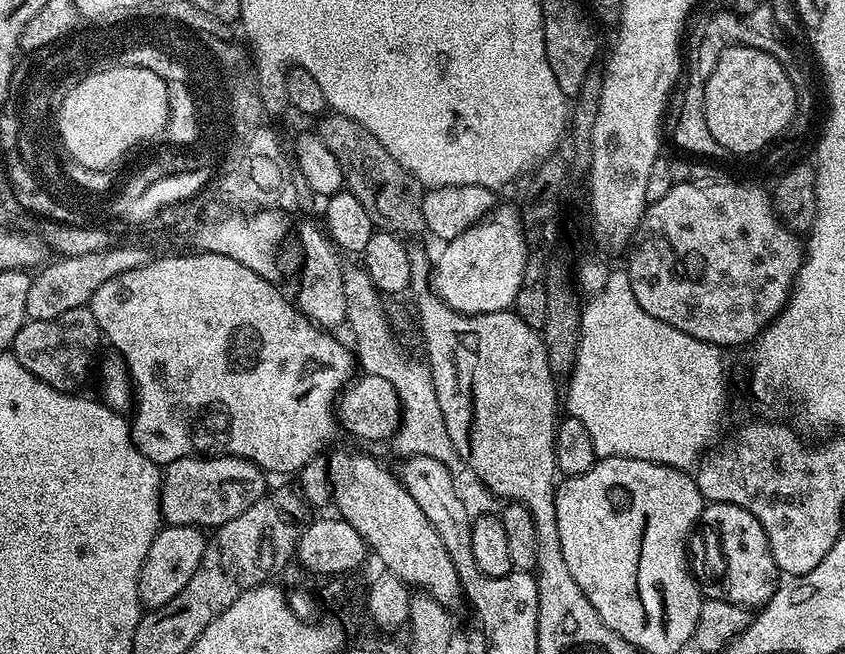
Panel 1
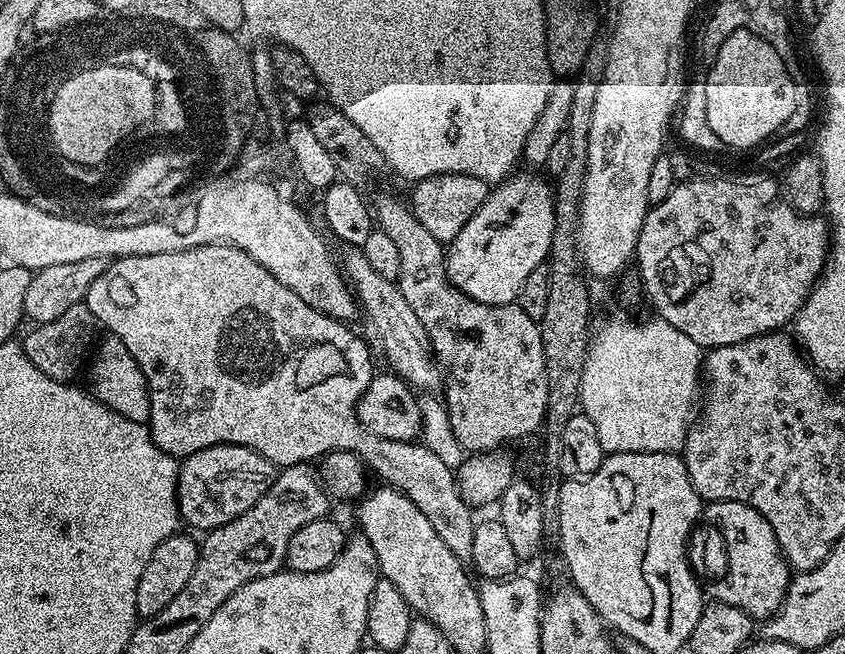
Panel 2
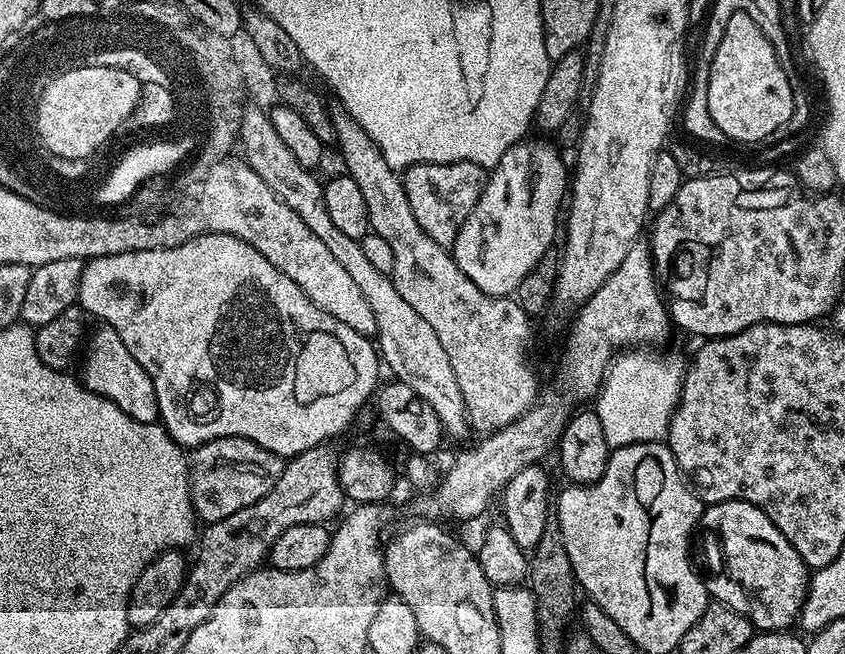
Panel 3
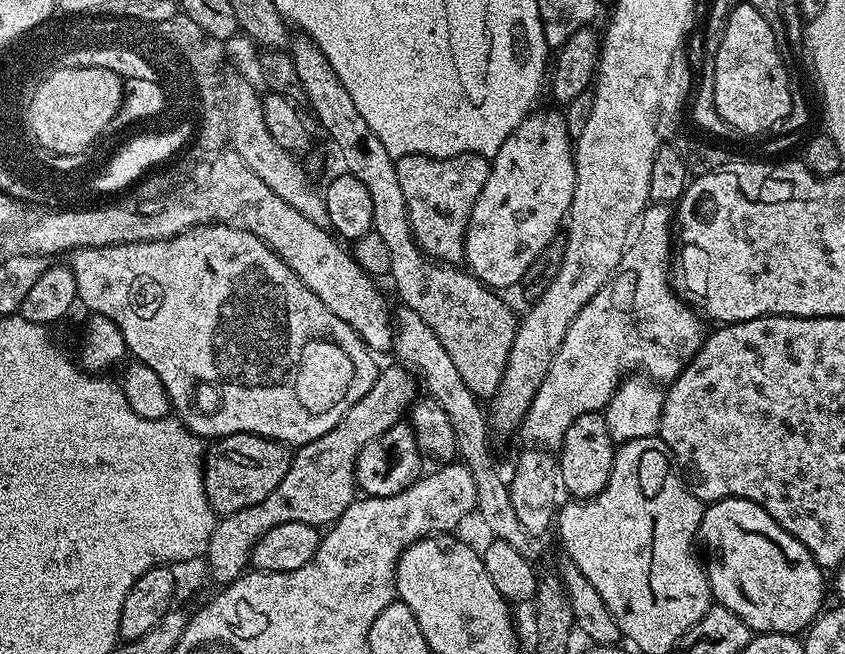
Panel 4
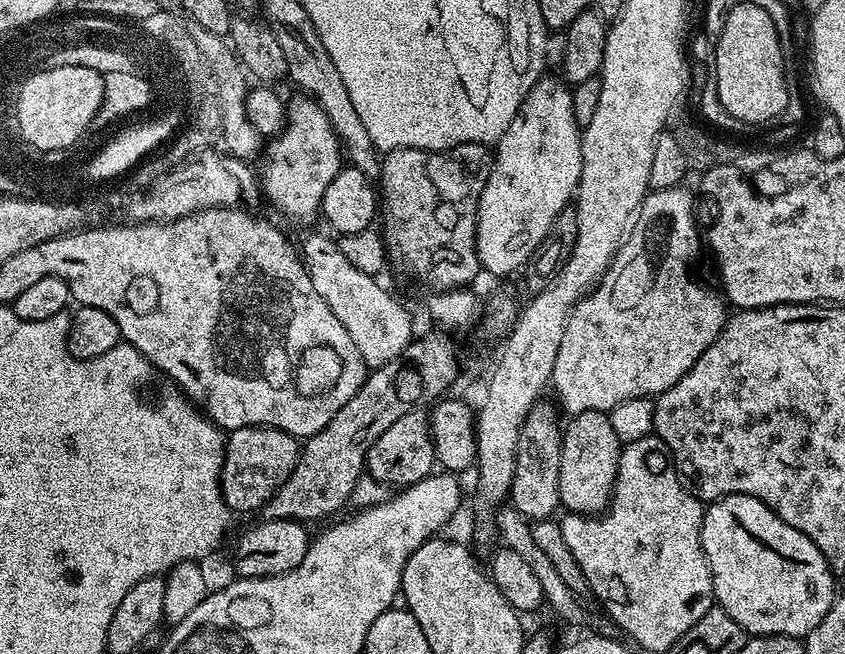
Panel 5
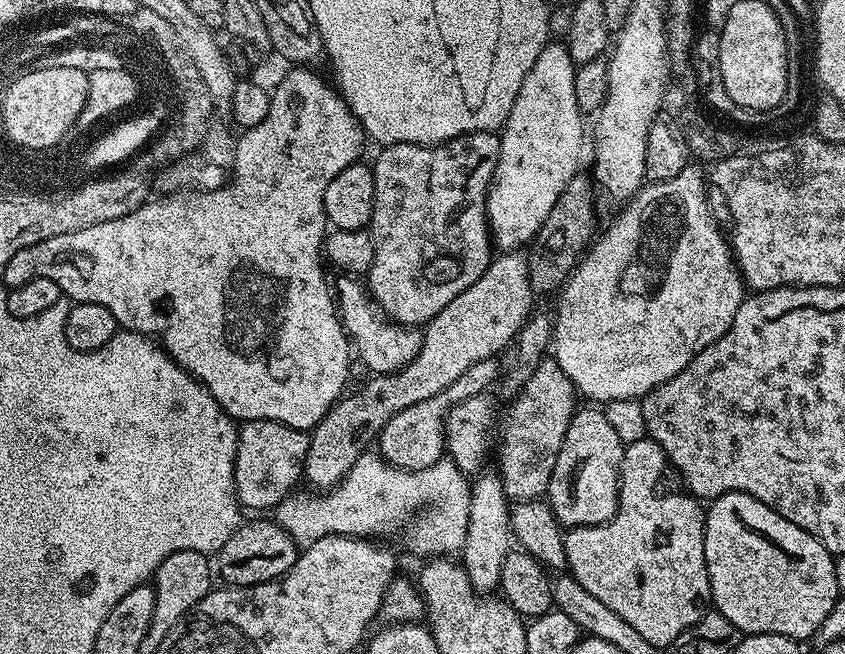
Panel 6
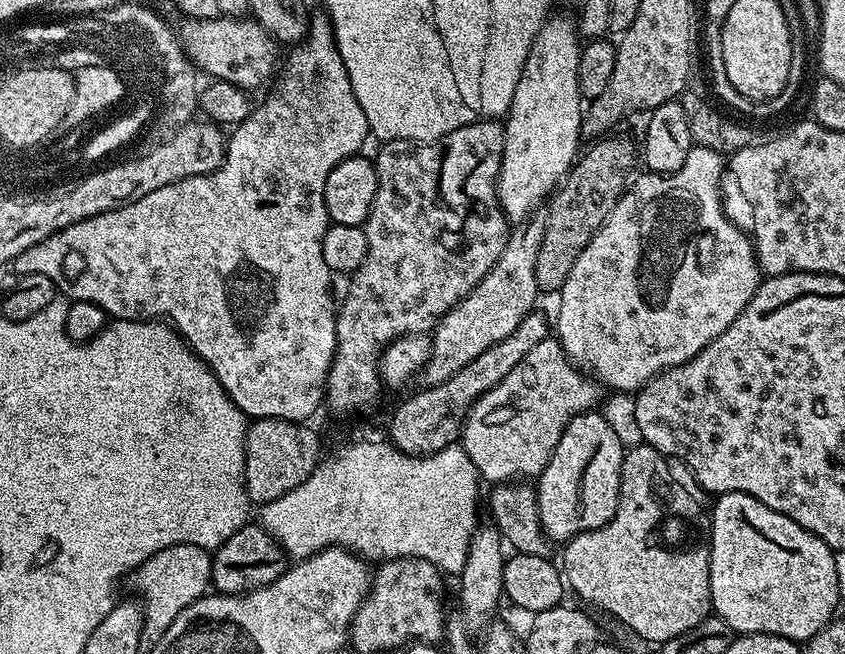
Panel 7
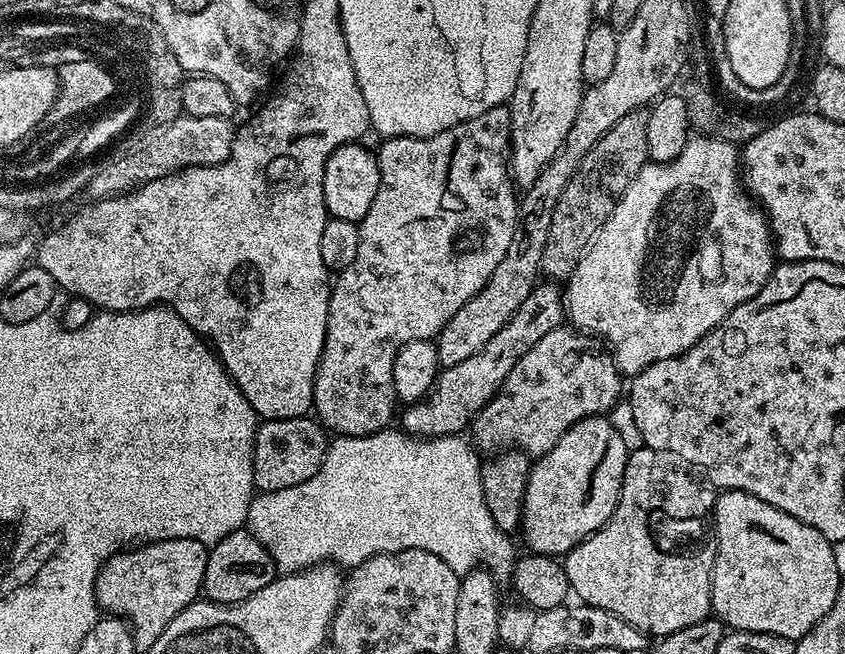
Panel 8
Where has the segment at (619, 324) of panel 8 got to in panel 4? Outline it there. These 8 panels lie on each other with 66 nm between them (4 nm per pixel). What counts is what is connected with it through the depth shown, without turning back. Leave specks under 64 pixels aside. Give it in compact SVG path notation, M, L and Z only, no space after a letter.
M649 203L640 216L631 246L626 254L622 254L622 262L618 262L602 290L598 290L598 294L594 294L594 298L590 298L590 302L578 310L574 322L570 322L570 330L566 330L566 338L562 338L562 350L558 350L554 362L550 362L550 370L542 386L538 386L538 394L534 394L534 402L530 402L530 410L519 426L518 437L524 446L559 449L569 426L582 414L603 413L610 398L616 393L616 387L629 374L643 373L653 382L671 382L688 365L692 355L704 345L705 321L695 311L692 313L687 308L689 305L679 295L676 297L672 293L674 284L670 279L670 249L673 244L673 209L666 204Z

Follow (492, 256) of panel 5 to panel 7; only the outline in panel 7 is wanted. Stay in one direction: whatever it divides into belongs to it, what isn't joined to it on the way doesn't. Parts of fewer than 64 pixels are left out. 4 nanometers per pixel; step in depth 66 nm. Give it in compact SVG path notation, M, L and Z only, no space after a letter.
M555 16L544 21L530 46L522 78L518 78L512 105L508 107L506 119L503 121L504 149L500 172L496 176L496 193L500 199L500 209L512 222L527 220L541 207L542 202L549 199L550 194L556 191L564 177L571 172L572 165L576 163L581 151L582 97L578 90L578 58L582 40L577 33L577 25L571 19L568 21L564 16Z

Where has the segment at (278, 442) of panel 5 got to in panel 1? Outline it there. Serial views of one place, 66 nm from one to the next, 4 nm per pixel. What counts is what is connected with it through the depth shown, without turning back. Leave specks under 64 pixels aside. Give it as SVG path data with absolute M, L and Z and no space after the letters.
M197 454L178 458L162 472L160 515L163 523L195 524L205 530L220 528L265 496L264 479L264 469L241 456Z

